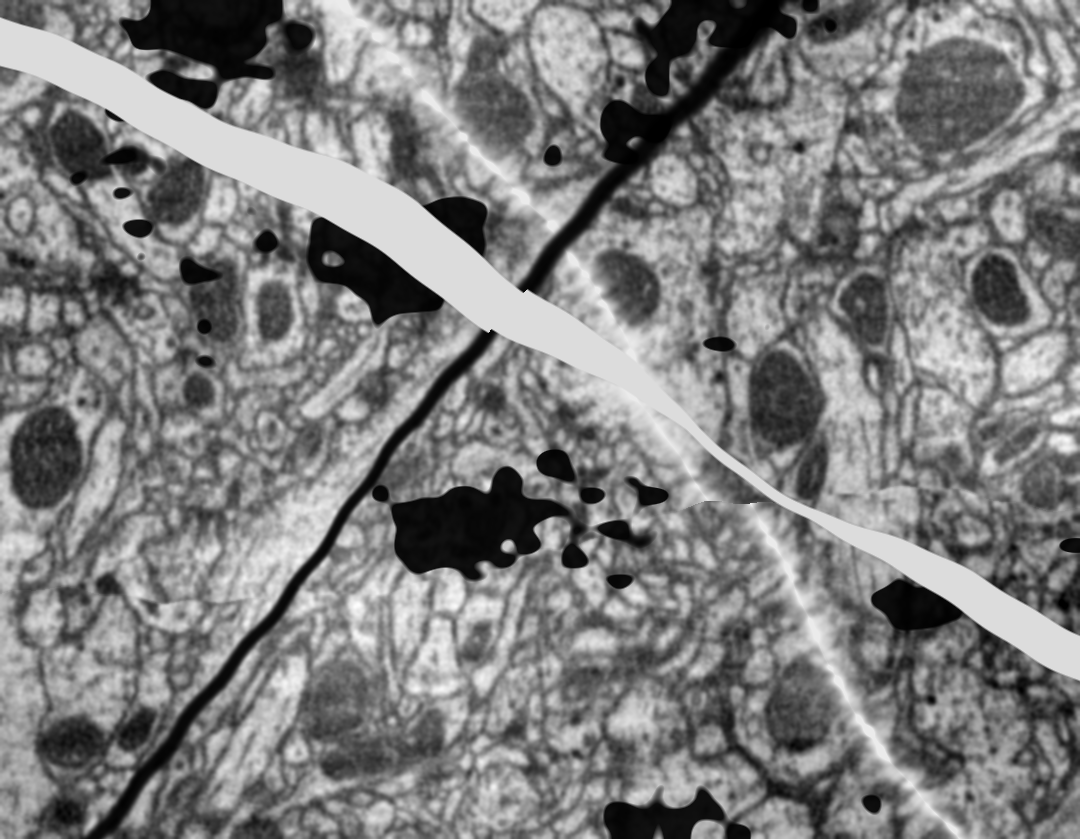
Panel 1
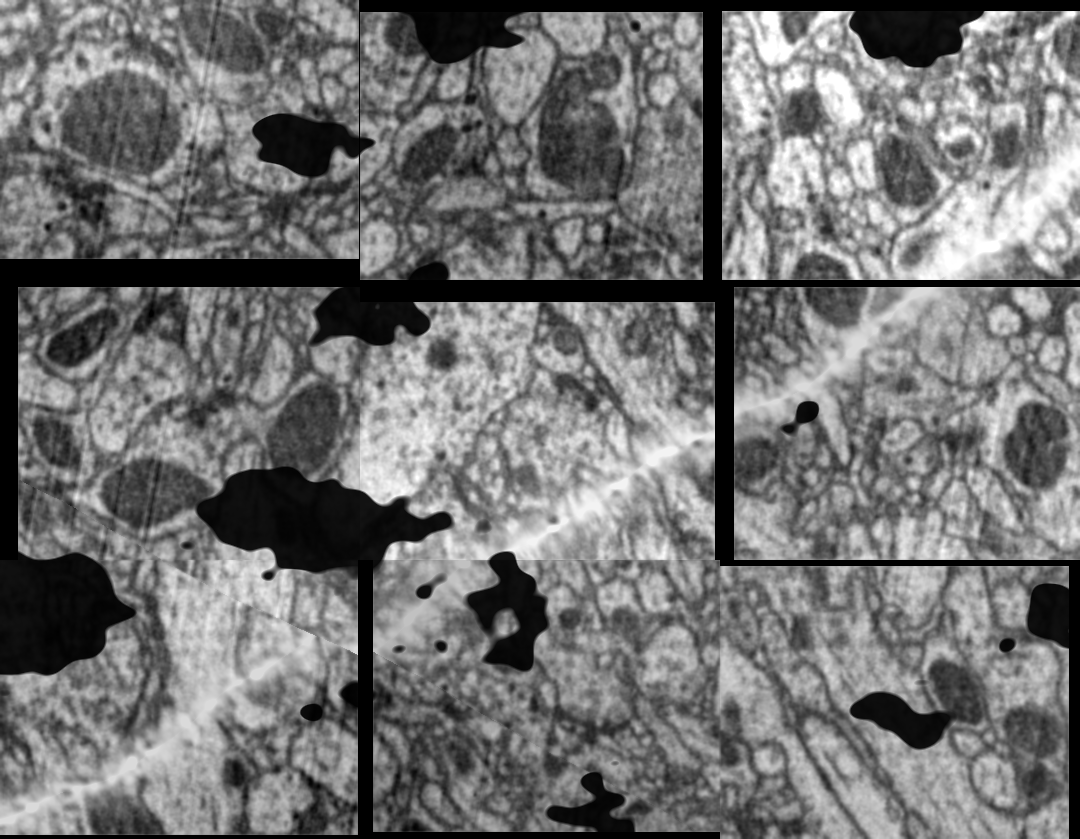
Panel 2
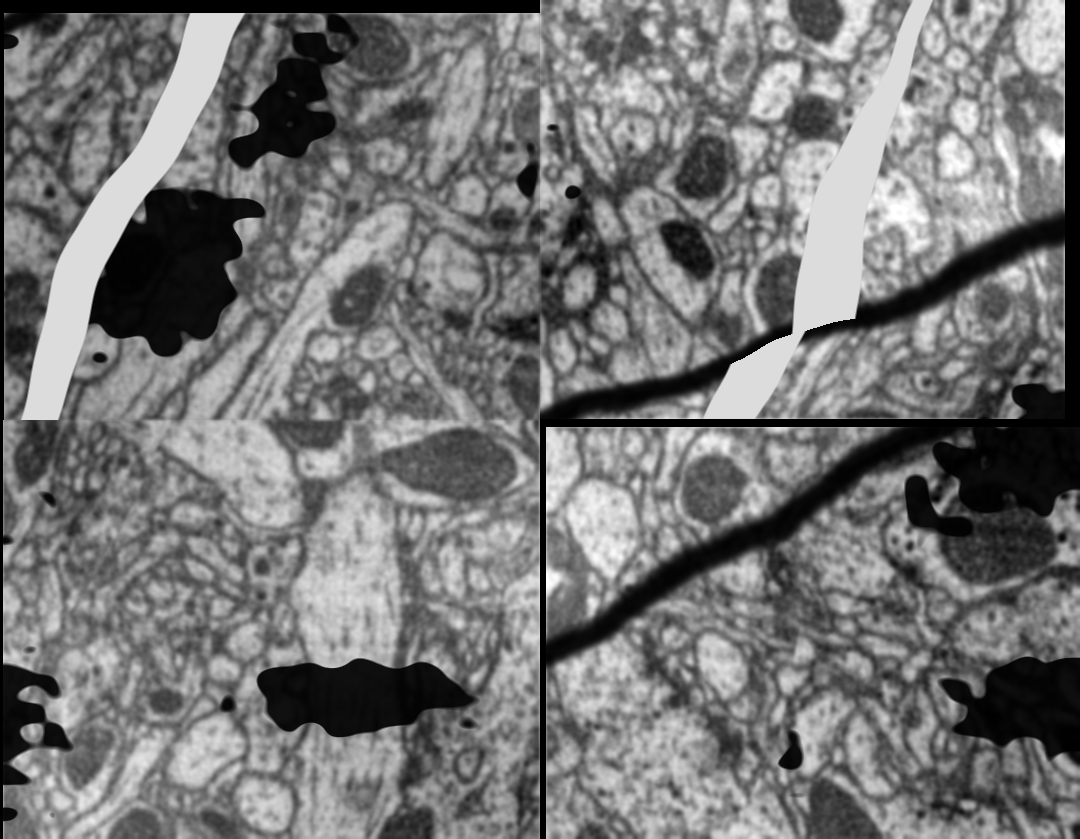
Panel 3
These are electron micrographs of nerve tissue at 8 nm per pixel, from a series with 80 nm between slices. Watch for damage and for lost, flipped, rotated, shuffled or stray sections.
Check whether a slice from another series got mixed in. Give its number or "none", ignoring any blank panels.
none

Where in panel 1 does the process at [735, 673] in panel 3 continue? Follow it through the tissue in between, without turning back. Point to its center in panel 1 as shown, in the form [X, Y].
[672, 180]

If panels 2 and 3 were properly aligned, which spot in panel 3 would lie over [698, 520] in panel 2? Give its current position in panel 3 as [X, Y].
[410, 90]

